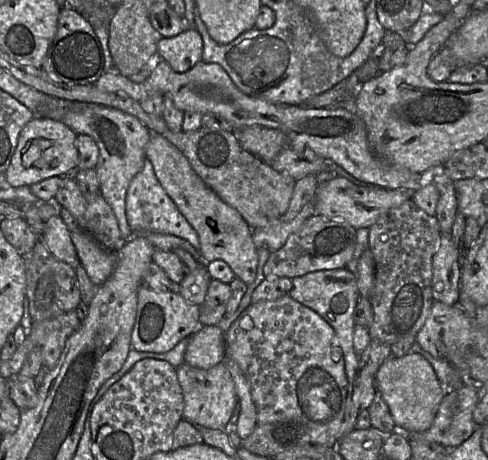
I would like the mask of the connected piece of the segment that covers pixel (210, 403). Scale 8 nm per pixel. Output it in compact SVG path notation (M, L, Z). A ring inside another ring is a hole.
M184 362L177 368L177 376L184 398L183 418L195 426L225 430L237 403L235 383L226 362L210 369L196 368Z

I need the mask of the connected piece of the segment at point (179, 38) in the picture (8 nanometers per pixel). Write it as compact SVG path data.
M194 27L173 37L161 37L157 42L157 54L174 71L186 72L202 60L202 37Z

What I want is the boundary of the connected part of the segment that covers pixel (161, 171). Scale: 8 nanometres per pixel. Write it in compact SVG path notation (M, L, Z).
M150 133L145 155L165 192L197 232L202 260L205 263L223 260L236 277L247 286L251 284L256 277L258 251L253 242L252 229L241 214L222 201L196 174L183 153L162 135Z

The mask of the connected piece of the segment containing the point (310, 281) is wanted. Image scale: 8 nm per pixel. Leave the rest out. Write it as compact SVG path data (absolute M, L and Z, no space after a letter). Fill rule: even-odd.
M339 268L309 272L291 280L293 287L288 292L288 295L297 302L314 310L333 328L343 351L348 388L352 388L353 392L359 361L359 357L353 347L354 327L357 324L354 318L354 311L360 297L355 275L346 268Z

